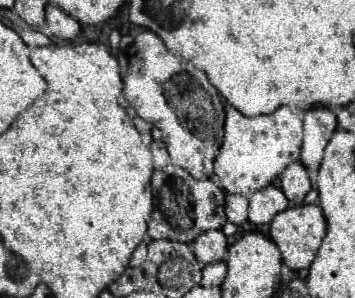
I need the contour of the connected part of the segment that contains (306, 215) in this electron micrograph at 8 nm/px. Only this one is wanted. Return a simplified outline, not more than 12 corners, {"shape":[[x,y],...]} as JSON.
{"shape":[[316,203],[280,211],[270,239],[282,261],[308,269],[326,223]]}

